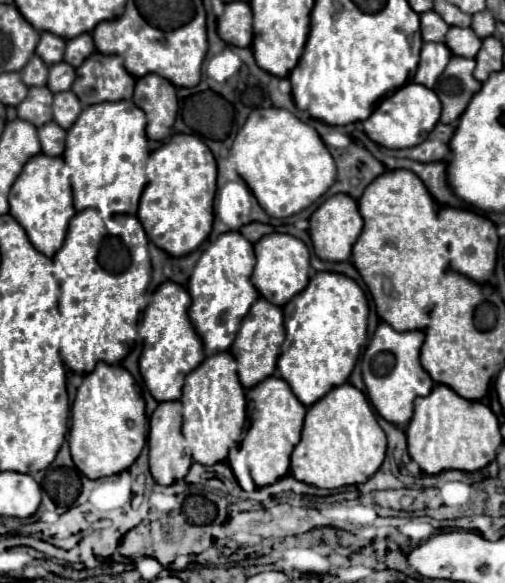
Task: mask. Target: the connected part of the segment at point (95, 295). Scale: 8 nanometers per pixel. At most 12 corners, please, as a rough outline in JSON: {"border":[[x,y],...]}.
{"border":[[82,210],[56,252],[64,364],[120,364],[152,276],[136,216]]}

